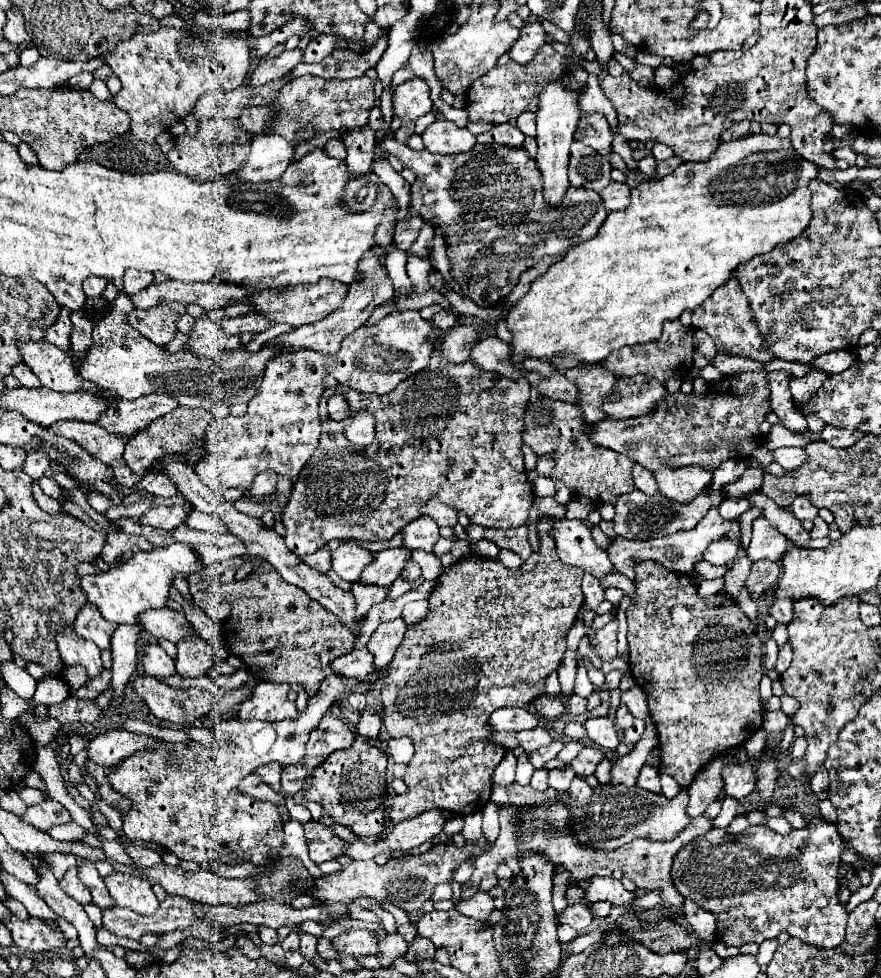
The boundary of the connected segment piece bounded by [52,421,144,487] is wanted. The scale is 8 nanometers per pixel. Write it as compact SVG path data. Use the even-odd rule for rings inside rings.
M60 421L52 425L52 431L60 437L76 441L82 449L86 449L94 459L102 461L112 469L114 479L124 487L134 487L142 481L144 475L134 473L124 461L124 447L132 439L132 435L116 435L108 433L100 425L80 423L80 421Z

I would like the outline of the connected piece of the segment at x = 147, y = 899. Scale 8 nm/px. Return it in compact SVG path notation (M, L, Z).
M114 871L104 879L116 905L128 907L140 915L152 915L158 909L158 899L152 893L152 885L144 877Z

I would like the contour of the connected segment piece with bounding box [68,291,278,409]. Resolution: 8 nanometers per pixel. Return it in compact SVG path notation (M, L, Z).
M120 291L120 295L112 301L106 315L100 315L94 323L92 331L92 347L88 353L78 355L68 349L74 367L80 377L92 381L94 385L110 391L120 399L138 399L150 393L168 393L180 401L184 407L202 407L210 409L214 403L236 405L248 403L252 393L260 387L262 371L266 363L278 355L274 347L262 347L258 353L250 351L232 351L216 357L216 361L200 361L200 357L192 357L192 353L178 351L174 355L166 353L166 349L152 345L146 337L142 337L132 325L128 325L128 313L134 309L128 295Z

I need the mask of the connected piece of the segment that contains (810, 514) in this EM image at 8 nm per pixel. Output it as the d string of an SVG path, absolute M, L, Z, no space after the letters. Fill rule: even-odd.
M800 495L800 497L796 497L794 503L792 503L792 513L794 513L800 521L804 521L804 519L814 519L814 517L818 515L818 509L810 503L808 495Z

